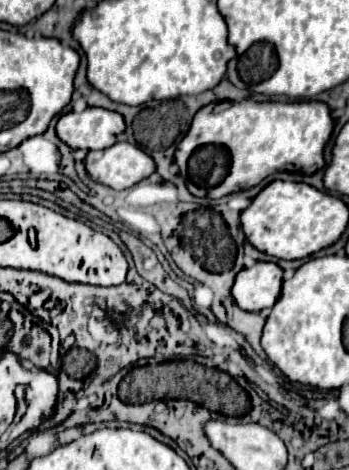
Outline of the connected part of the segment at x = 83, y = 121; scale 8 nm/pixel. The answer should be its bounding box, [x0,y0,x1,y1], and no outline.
[57,107,123,149]

